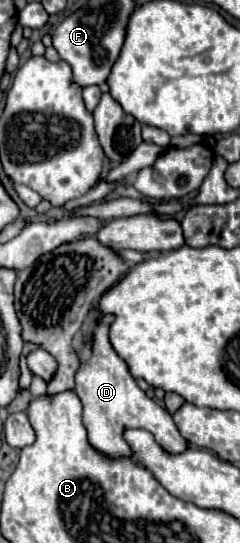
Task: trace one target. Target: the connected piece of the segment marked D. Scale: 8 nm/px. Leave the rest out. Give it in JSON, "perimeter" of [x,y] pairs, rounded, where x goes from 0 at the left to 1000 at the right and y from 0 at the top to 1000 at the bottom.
{"perimeter":[[[421,578],[388,600],[379,611],[379,656],[329,670],[329,681],[313,689],[313,726],[346,740],[346,781],[371,796],[371,814],[396,821],[413,832],[496,843],[496,840],[538,840],[546,843],[546,825],[513,810],[513,792],[521,788],[596,788],[621,792],[646,810],[713,836],[746,836],[779,825],[771,807],[746,799],[713,762],[638,740],[563,703],[546,692],[529,670],[488,656],[454,630],[454,600],[471,593],[471,578]]]}

